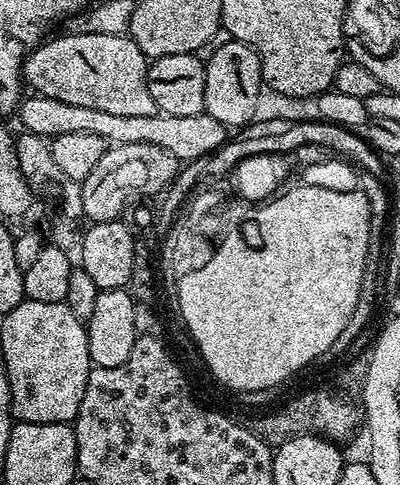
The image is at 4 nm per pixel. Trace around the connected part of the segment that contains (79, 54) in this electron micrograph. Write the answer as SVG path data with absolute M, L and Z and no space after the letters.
M78 33L49 39L39 43L22 63L22 77L31 92L56 101L68 101L68 105L84 105L88 109L101 109L103 113L117 113L123 117L155 114L146 80L148 60L129 34L100 36Z

